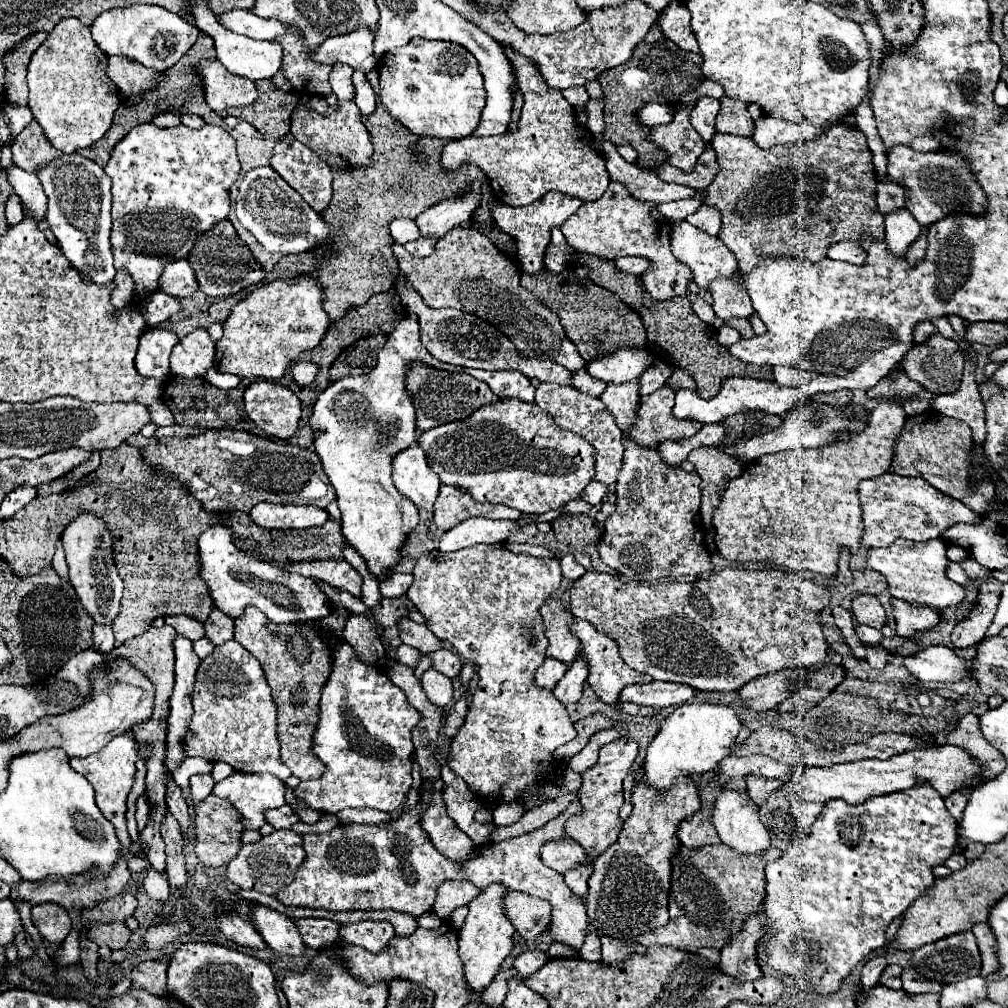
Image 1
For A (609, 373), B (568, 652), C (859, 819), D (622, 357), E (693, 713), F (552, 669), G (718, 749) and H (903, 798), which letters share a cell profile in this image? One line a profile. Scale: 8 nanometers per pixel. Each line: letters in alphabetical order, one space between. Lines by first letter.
A D
B
C H
E G
F

